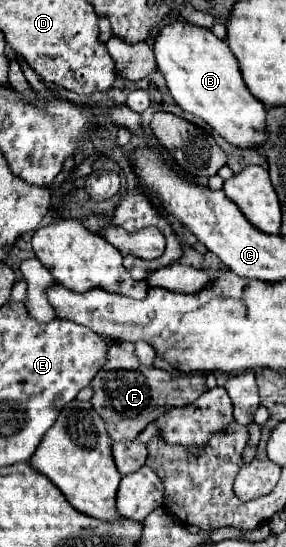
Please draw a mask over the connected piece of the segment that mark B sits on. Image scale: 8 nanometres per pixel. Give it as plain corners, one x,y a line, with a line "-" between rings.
176,18
160,28
152,52
158,72
164,76
172,98
182,110
202,118
234,146
252,148
264,144
266,106
248,92
234,54
224,40
212,34
212,30

